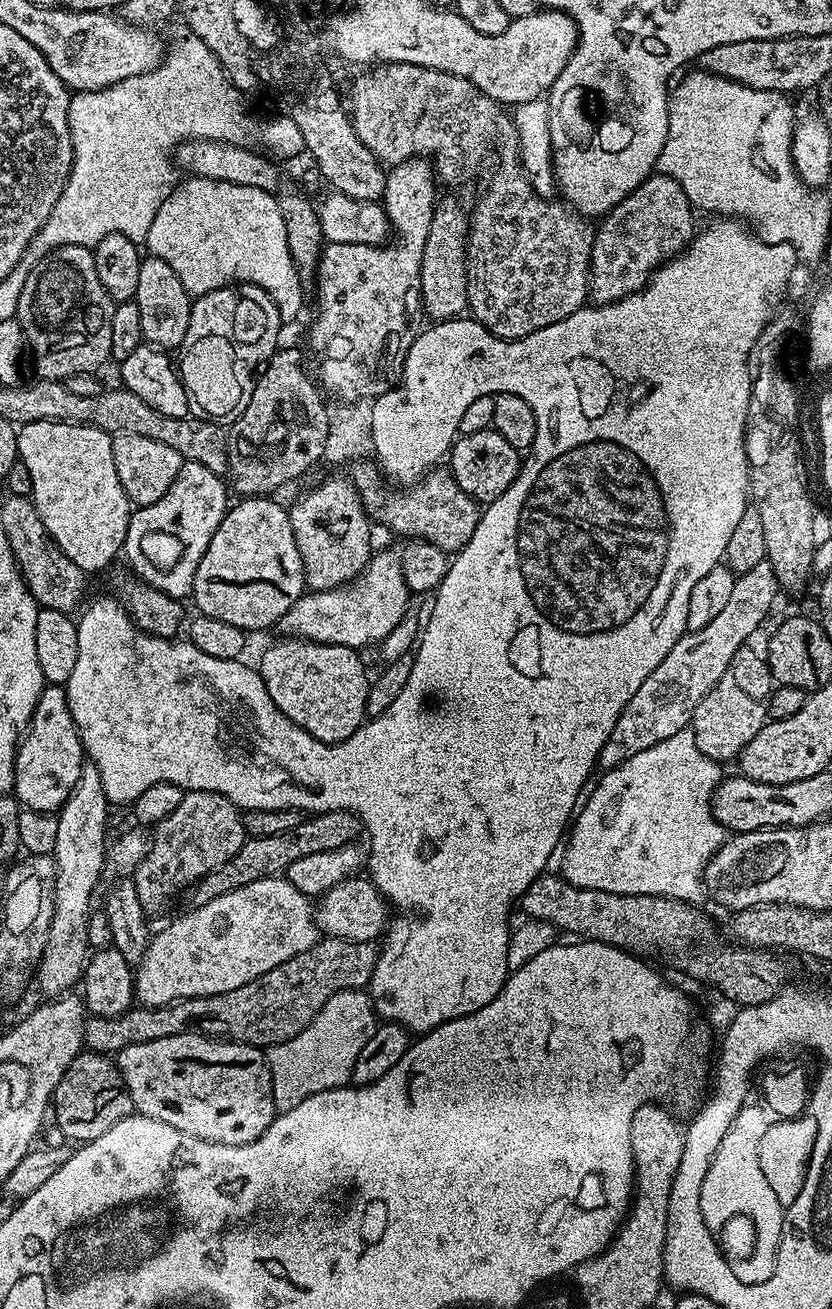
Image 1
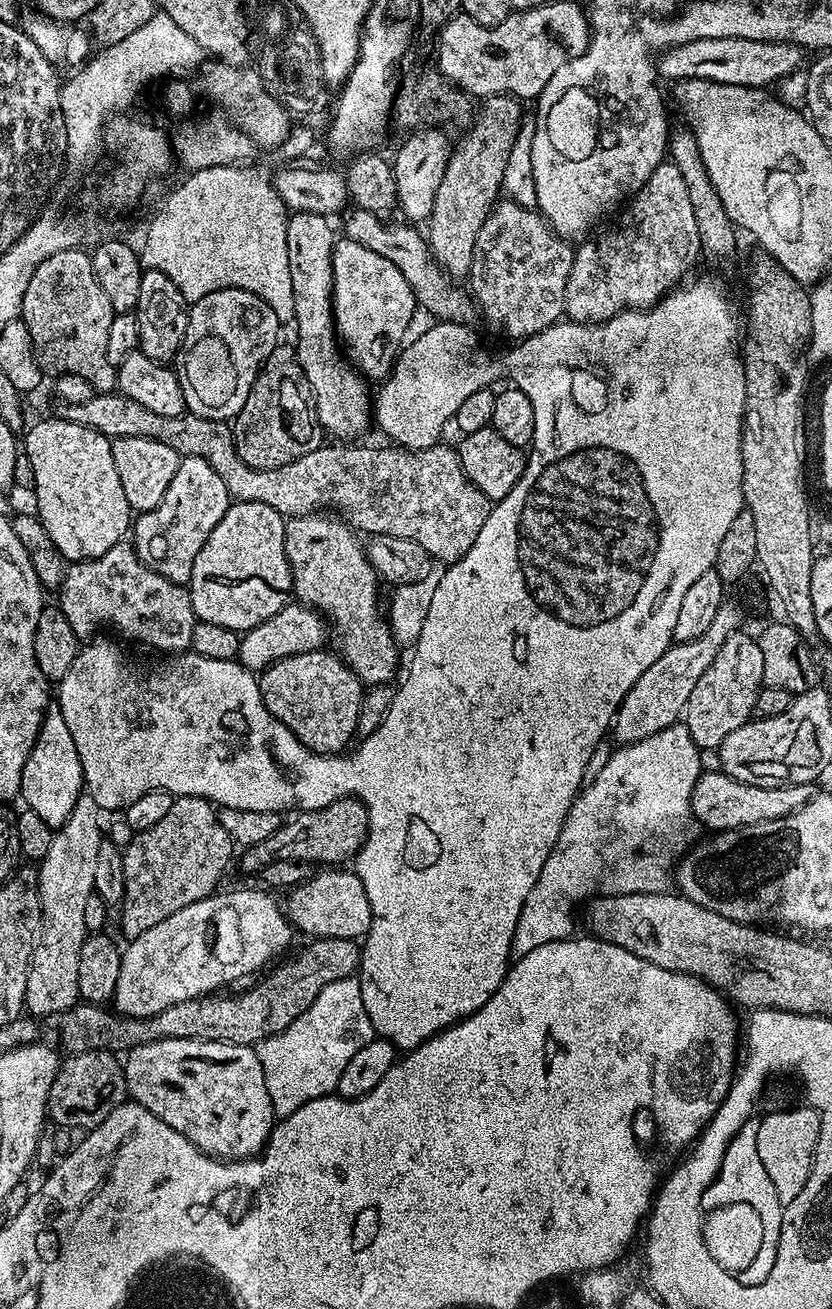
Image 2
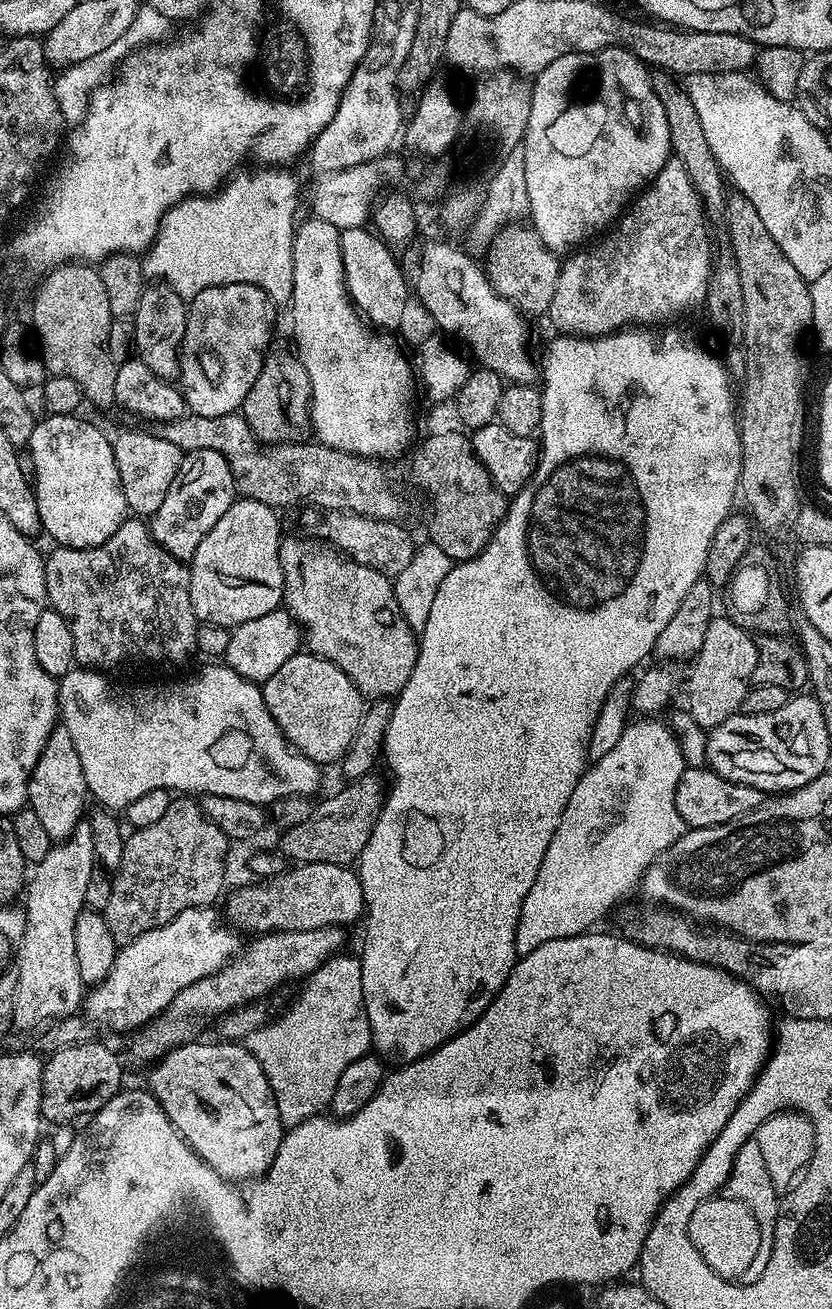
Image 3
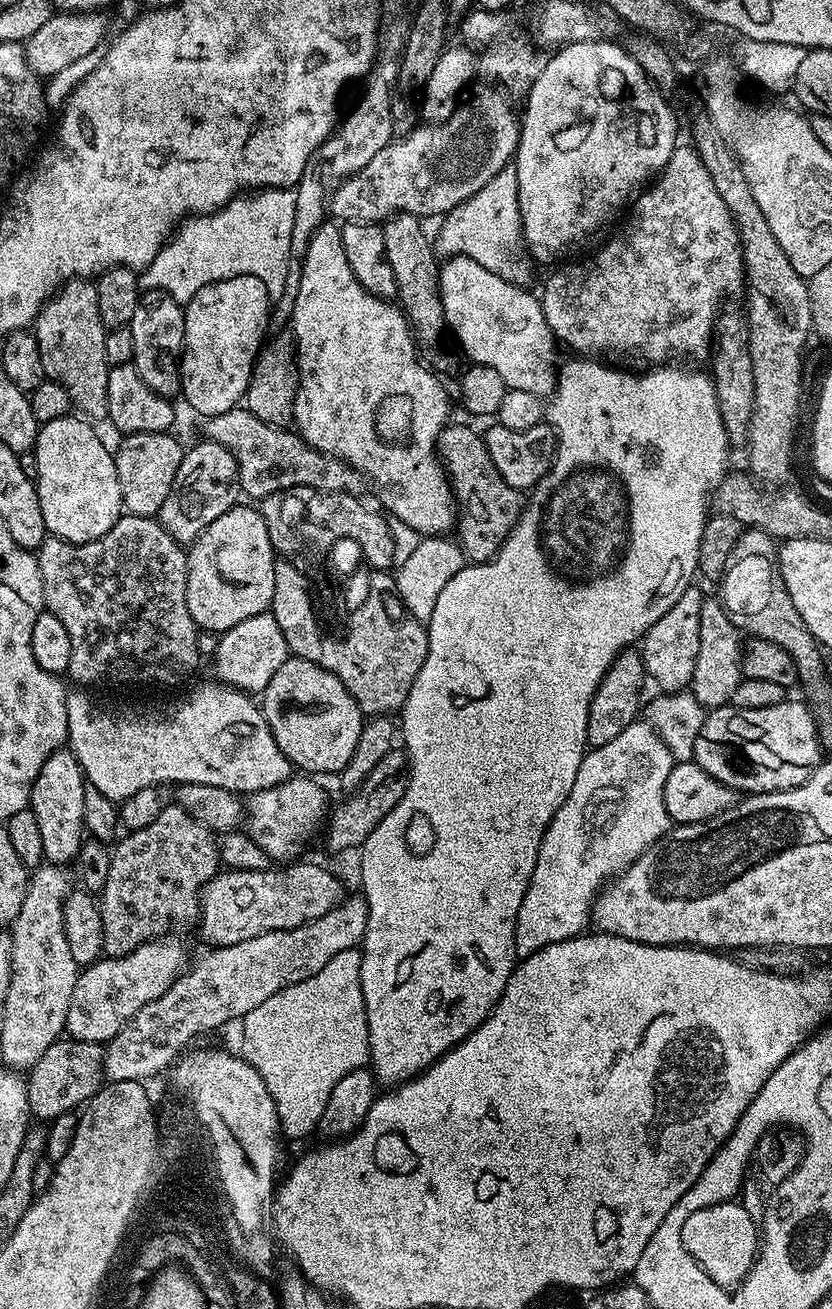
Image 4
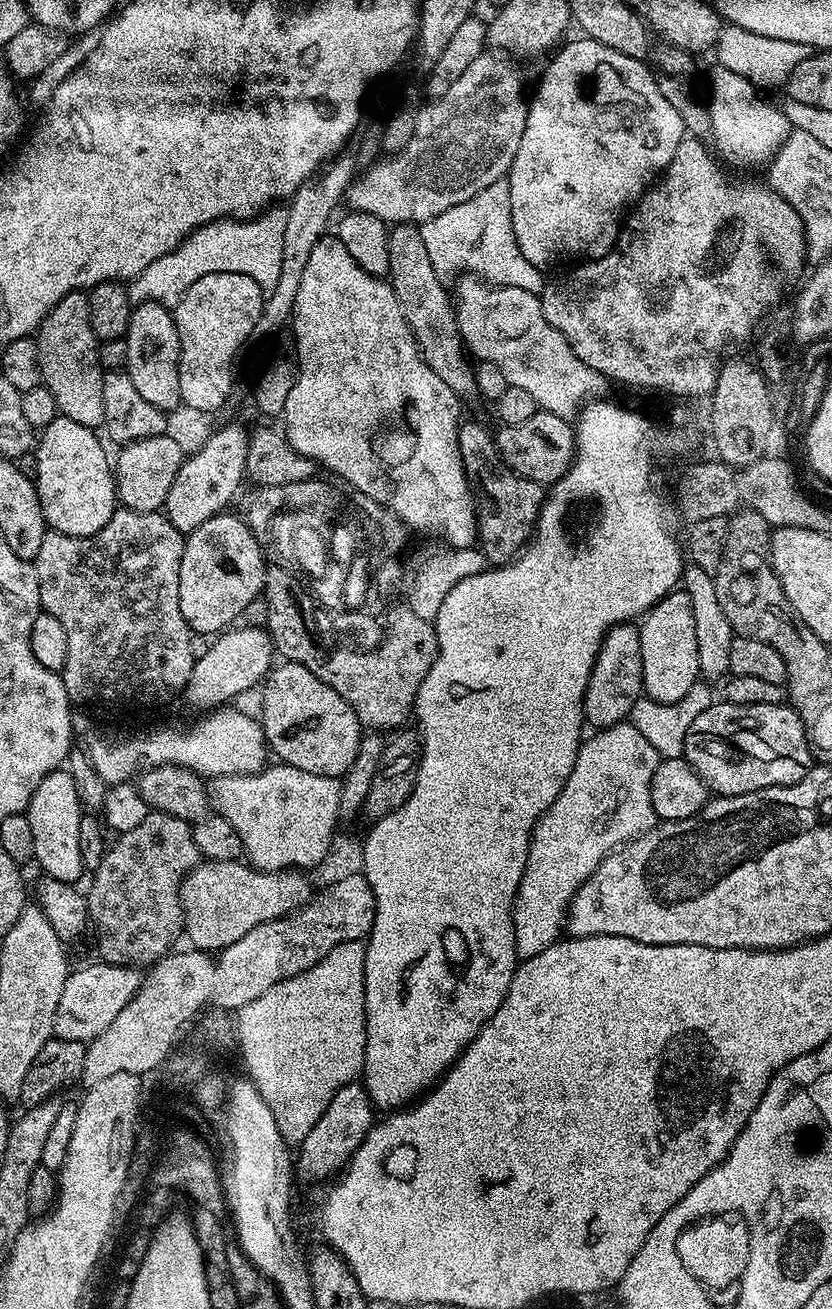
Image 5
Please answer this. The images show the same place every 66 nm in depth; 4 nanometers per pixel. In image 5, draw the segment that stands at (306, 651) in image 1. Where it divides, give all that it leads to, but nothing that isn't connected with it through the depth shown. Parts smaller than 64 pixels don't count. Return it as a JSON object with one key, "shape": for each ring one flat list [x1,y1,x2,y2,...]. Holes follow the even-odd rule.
{"shape":[[284,662,281,665,281,668,273,667,262,684,264,697,260,700,258,720,264,729,265,745,279,763,298,766,298,770,306,770,306,774,343,777,344,773,350,770,358,754,362,735,360,720,346,702,346,698,342,698,342,694,326,686,326,682,322,682,314,674,310,674,306,666,291,662]]}

